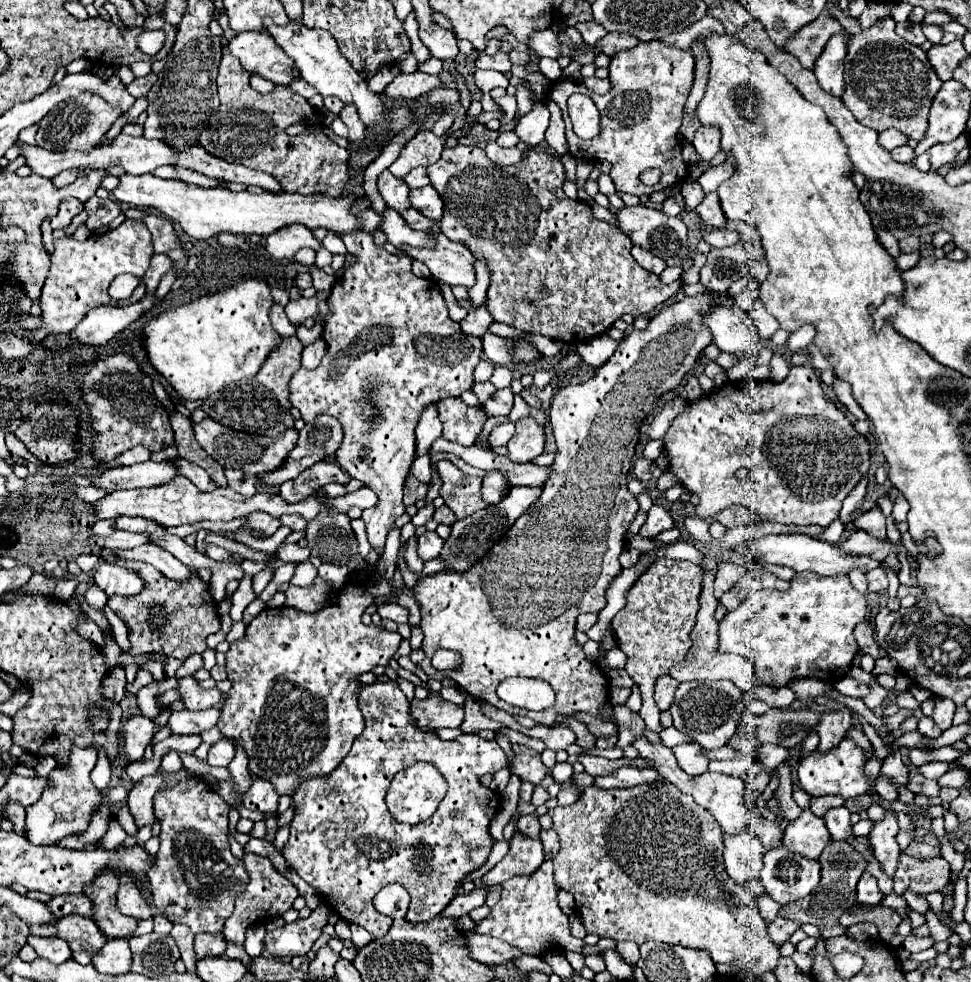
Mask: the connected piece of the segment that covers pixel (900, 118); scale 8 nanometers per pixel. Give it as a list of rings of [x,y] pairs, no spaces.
[[[885,18],[851,38],[845,58],[845,92],[841,100],[863,126],[893,128],[893,122],[901,122],[905,132],[919,134],[919,140],[923,140],[929,108],[941,84],[943,82],[927,60],[927,52],[897,36],[893,18]]]

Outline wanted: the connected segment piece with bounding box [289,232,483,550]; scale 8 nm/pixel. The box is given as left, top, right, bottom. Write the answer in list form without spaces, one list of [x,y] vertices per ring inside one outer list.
[[[369,232],[339,234],[339,238],[355,262],[337,278],[327,298],[331,314],[323,322],[323,340],[327,342],[323,362],[315,370],[299,368],[299,372],[291,376],[289,400],[305,422],[317,414],[331,414],[341,422],[345,436],[335,460],[351,478],[361,480],[377,494],[375,508],[363,510],[361,516],[367,526],[367,538],[377,550],[385,546],[387,532],[395,524],[395,518],[405,512],[401,502],[403,484],[415,458],[415,426],[421,410],[431,402],[457,398],[473,386],[473,370],[481,360],[483,342],[481,338],[467,336],[461,326],[449,318],[439,284],[435,284],[435,280],[417,278],[411,272],[409,258],[389,254],[385,248],[373,244]]]

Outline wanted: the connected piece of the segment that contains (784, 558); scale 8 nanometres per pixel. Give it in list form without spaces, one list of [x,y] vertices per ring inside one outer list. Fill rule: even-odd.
[[[771,534],[771,536],[765,536],[757,542],[753,542],[753,544],[759,548],[759,554],[757,554],[759,560],[769,562],[769,564],[789,566],[795,572],[813,570],[821,576],[835,576],[835,574],[849,574],[853,570],[859,570],[865,574],[865,572],[879,566],[879,562],[869,556],[847,556],[847,554],[843,556],[843,552],[839,552],[837,546],[827,544],[827,542],[819,542],[819,540],[805,536],[805,534]]]

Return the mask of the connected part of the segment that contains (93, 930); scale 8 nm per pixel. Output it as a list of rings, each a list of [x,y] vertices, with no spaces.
[[[63,916],[55,928],[57,936],[69,942],[73,958],[79,964],[91,964],[91,956],[95,956],[95,952],[99,952],[99,948],[107,942],[101,930],[93,924],[93,920],[87,920],[87,916]]]

